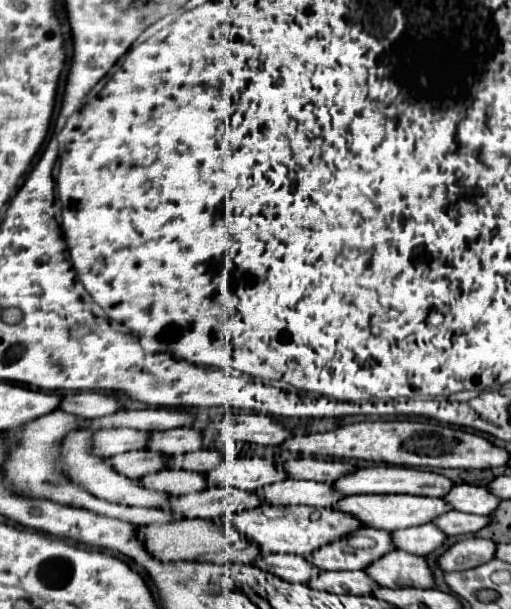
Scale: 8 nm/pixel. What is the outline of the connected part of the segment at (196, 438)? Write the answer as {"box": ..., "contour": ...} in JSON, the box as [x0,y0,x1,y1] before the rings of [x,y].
{"box":[148,427,204,455],"contour":[[[180,427],[180,429],[168,429],[168,431],[156,431],[152,433],[152,445],[148,449],[164,455],[180,455],[198,451],[204,447],[202,433],[192,427]]]}

